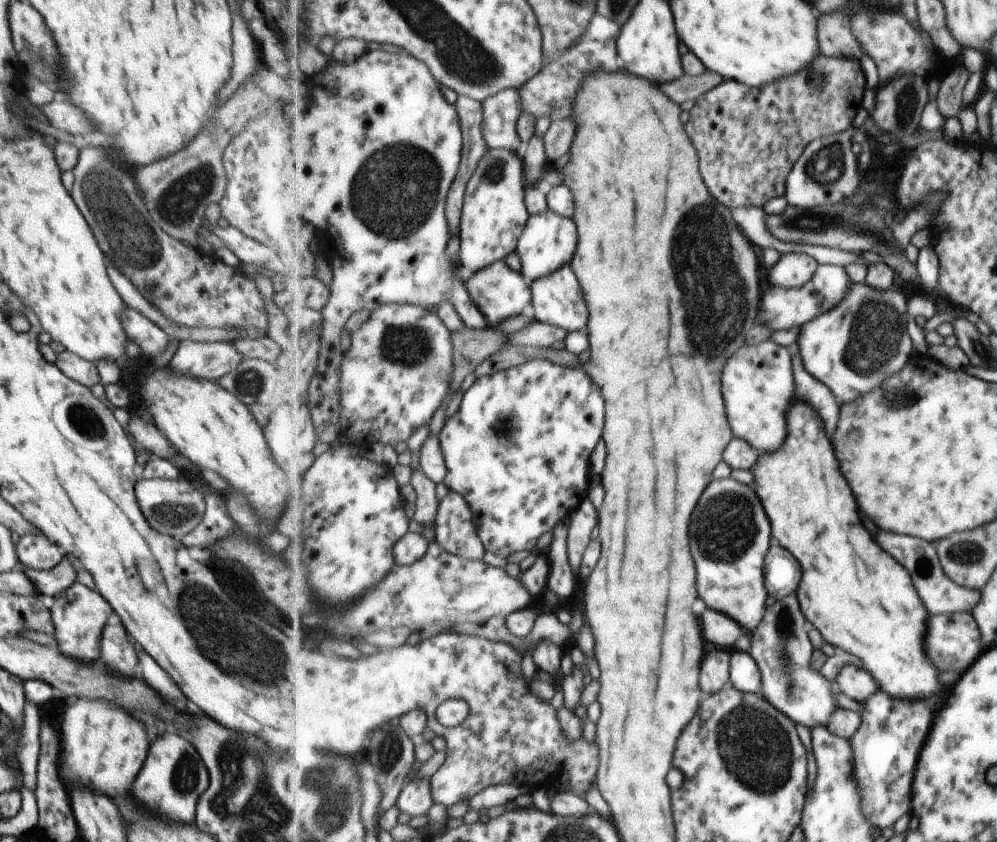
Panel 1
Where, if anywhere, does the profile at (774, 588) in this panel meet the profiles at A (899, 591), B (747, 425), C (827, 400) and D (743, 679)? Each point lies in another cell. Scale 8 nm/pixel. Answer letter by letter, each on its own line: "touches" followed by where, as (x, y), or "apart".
A: touches (794, 557)
B: apart
C: apart
D: apart

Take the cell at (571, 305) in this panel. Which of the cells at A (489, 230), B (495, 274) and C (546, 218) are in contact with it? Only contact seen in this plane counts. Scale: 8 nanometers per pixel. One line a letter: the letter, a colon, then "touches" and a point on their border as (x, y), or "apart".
A: apart
B: touches (532, 298)
C: touches (550, 274)

